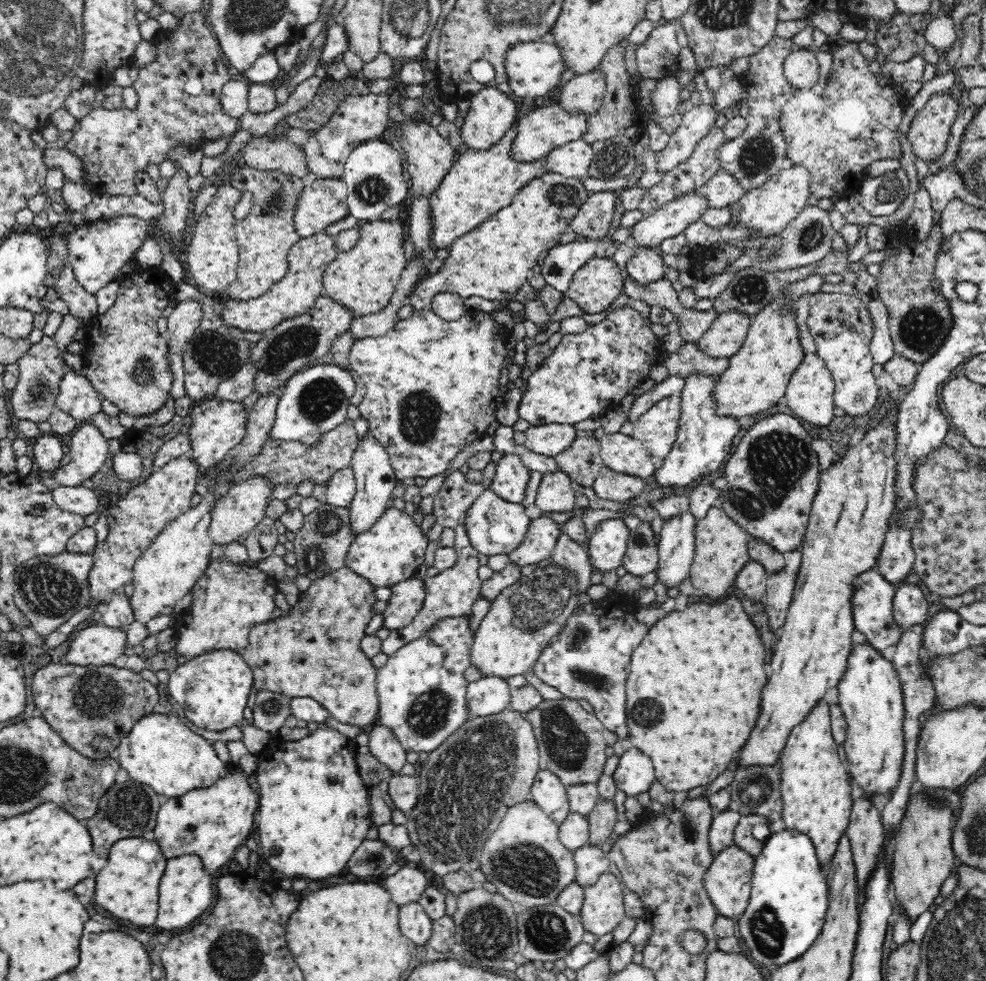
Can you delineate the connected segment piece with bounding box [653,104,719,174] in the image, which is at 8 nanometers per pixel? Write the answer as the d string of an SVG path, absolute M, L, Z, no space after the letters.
M706 104L693 106L686 112L678 129L669 135L666 148L654 152L654 172L664 174L688 160L700 138L704 138L715 127L718 114L712 105Z

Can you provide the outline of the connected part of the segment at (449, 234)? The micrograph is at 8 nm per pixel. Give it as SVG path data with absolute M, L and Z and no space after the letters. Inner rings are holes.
M513 129L508 130L494 146L488 150L459 150L452 168L444 174L442 183L430 196L430 215L432 249L448 250L449 246L463 234L476 228L481 222L488 221L498 210L508 206L514 196L530 181L541 175L545 157L534 162L518 162L510 157L510 146L516 136Z

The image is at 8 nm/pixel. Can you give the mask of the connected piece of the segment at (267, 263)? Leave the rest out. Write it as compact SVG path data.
M244 166L232 174L230 185L241 194L252 193L253 197L249 214L235 224L240 252L237 279L229 289L232 298L243 301L258 298L286 276L289 250L301 239L293 216L307 182L307 179L284 174L281 170L261 171Z

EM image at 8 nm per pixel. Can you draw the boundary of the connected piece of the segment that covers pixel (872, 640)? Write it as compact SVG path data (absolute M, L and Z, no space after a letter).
M876 569L868 570L863 574L858 574L853 580L853 608L852 620L857 634L862 634L865 642L870 643L878 652L894 646L900 638L900 629L894 624L893 599L895 587L891 586Z

